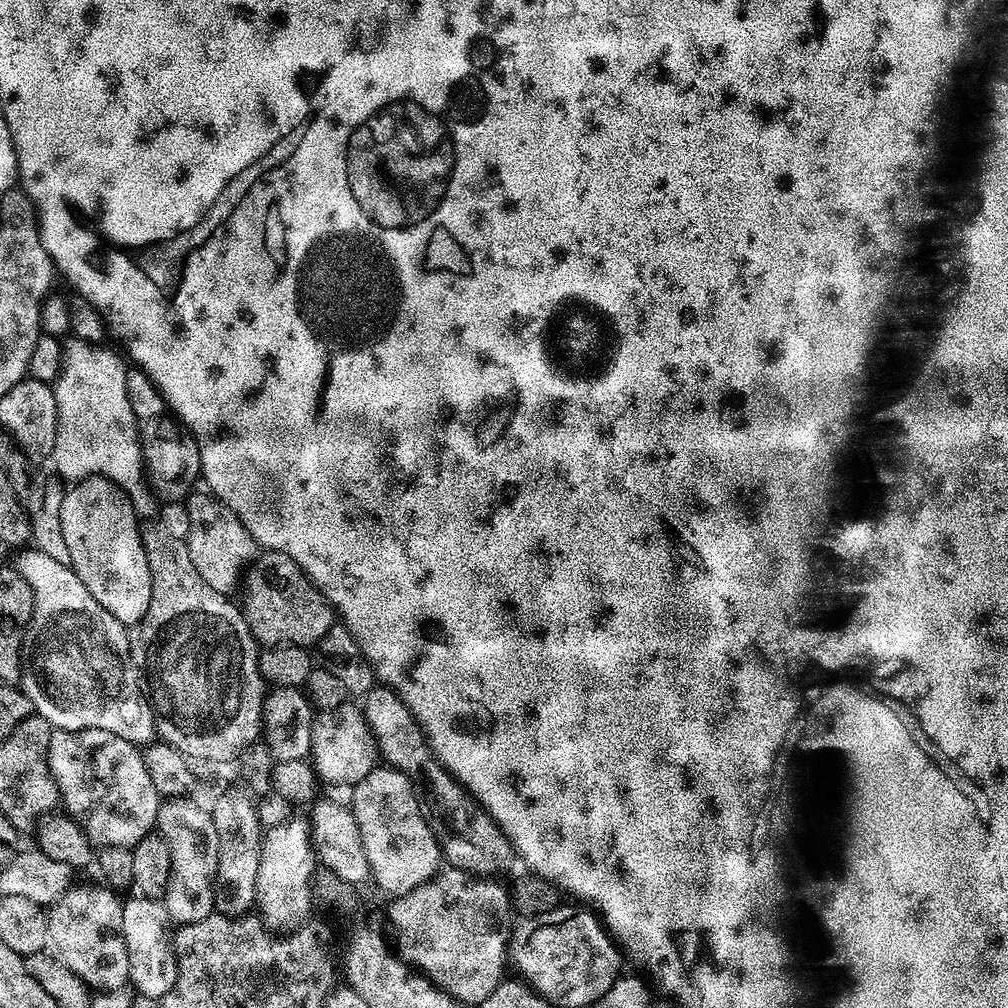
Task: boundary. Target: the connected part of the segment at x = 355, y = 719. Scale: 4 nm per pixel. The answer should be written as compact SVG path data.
M349 702L334 710L319 713L312 721L310 734L310 763L312 771L321 781L328 784L348 784L355 786L377 767L378 753L376 739L373 738L364 713L355 703Z

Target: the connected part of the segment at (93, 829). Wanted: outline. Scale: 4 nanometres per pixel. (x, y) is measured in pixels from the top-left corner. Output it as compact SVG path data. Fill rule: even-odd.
M57 728L50 734L50 750L48 751L48 765L50 766L50 774L54 778L54 782L60 791L60 804L63 811L73 822L80 827L86 834L86 838L97 849L101 848L132 848L138 842L142 842L142 838L153 835L156 819L158 818L158 810L162 803L162 797L154 786L149 772L146 771L146 762L144 761L144 753L137 745L131 744L126 738L118 738L118 734L110 734L110 730L94 730L87 728L86 730L66 730L65 728Z

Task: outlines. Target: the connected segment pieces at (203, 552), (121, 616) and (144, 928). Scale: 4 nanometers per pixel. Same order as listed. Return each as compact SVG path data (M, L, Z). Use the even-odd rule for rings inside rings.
M193 491L186 501L186 507L188 524L192 527L186 532L186 543L194 566L198 566L198 574L202 574L202 579L208 585L214 586L214 590L225 594L231 593L231 588L235 584L237 587L241 576L257 555L257 540L248 533L246 526L242 526L234 510L230 510L207 491Z
M101 476L75 481L62 499L61 534L69 546L69 565L78 578L82 578L82 586L86 586L86 590L98 598L100 605L110 610L110 614L125 626L137 624L150 606L150 562L146 562L146 550L142 550L141 527L132 499L117 484Z
M139 894L133 897L133 900L123 901L122 910L122 934L126 942L126 954L130 958L128 978L131 987L136 987L135 991L139 995L158 998L171 990L178 974L174 936L170 931L168 911L163 900L151 900Z

